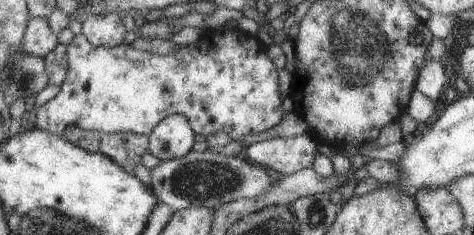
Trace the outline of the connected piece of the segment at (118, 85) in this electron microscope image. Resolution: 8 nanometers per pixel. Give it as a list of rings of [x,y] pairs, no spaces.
[[[230,23],[203,32],[195,44],[180,46],[165,56],[135,50],[132,44],[97,47],[91,45],[82,33],[75,34],[66,45],[67,75],[59,93],[37,108],[34,128],[64,139],[69,127],[103,135],[131,132],[148,136],[161,120],[179,114],[188,121],[195,135],[207,137],[219,132],[237,140],[240,136],[259,134],[277,126],[285,115],[281,108],[277,70],[267,58],[265,49],[264,42],[257,35],[248,35]]]

